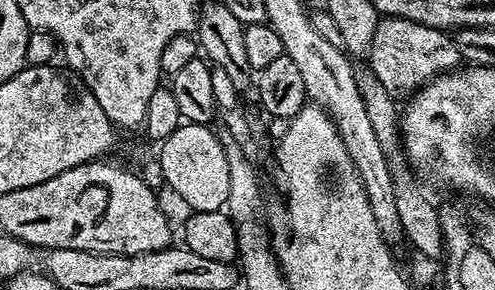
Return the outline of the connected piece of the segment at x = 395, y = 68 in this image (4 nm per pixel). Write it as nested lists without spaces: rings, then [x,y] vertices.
[[[387,16],[378,20],[373,46],[369,48],[367,58],[367,64],[375,71],[379,83],[383,83],[383,87],[394,95],[408,94],[429,84],[434,77],[456,70],[462,61],[456,40],[446,30],[427,27],[411,19]]]

